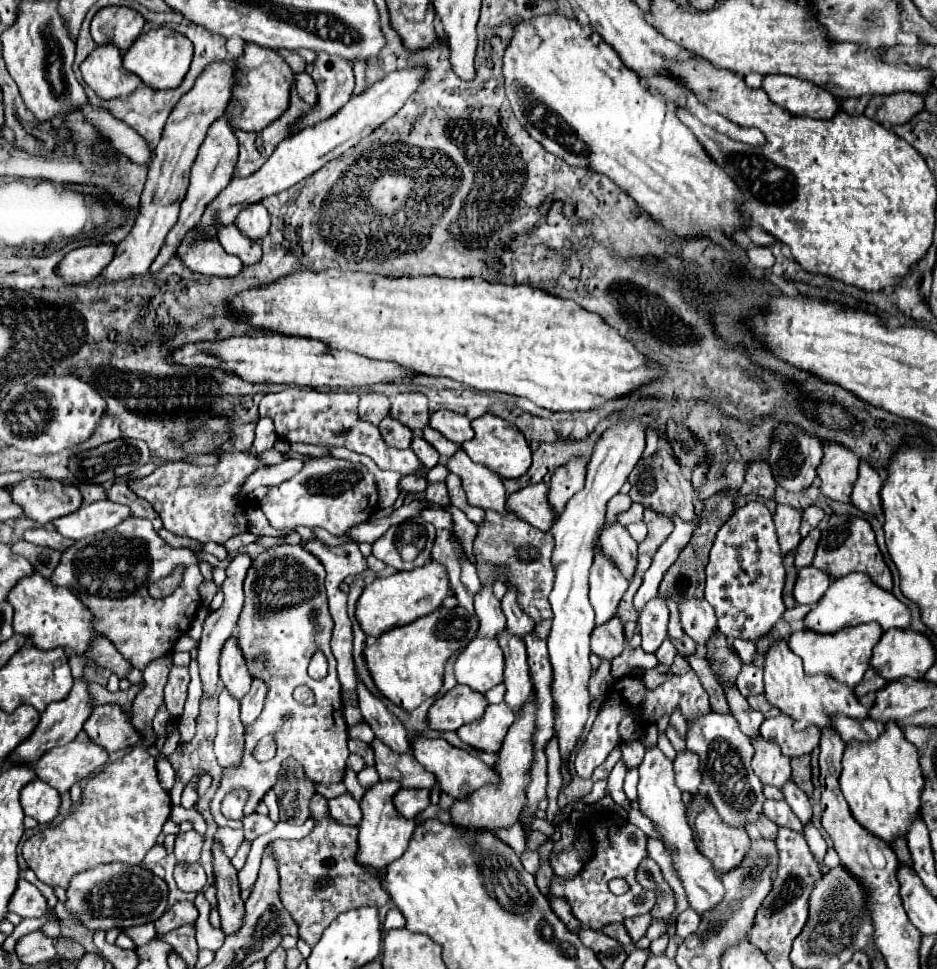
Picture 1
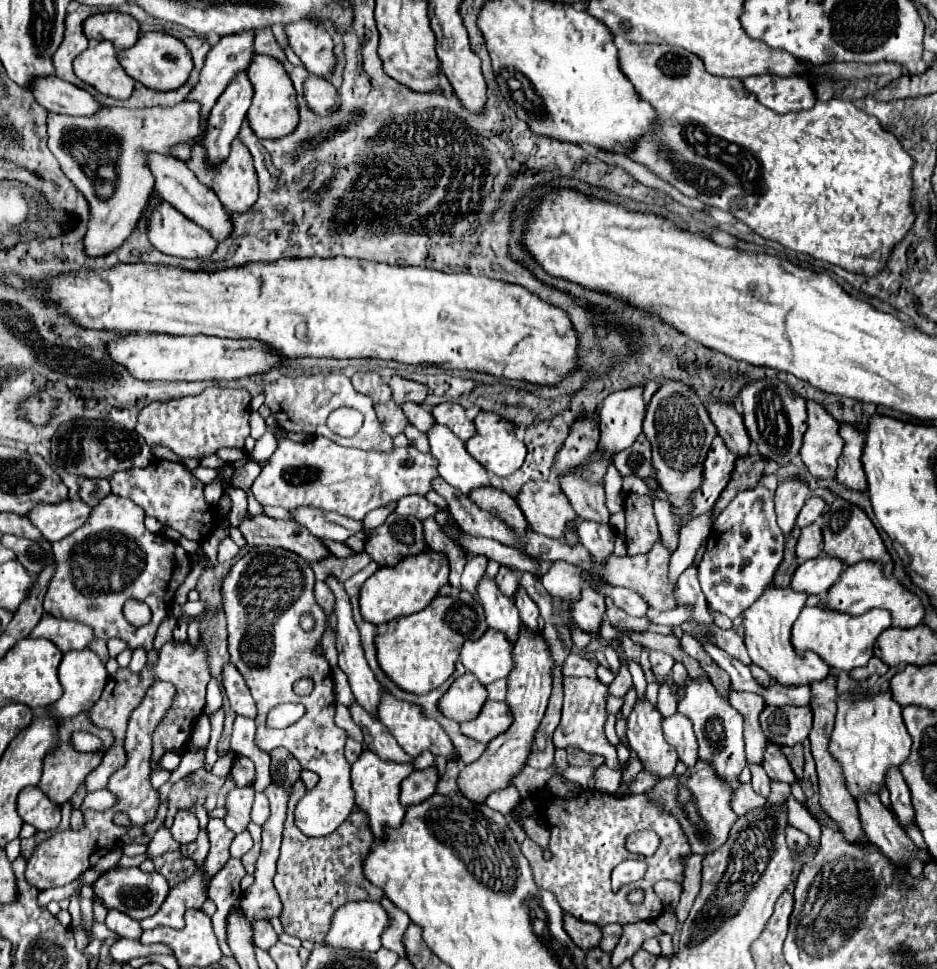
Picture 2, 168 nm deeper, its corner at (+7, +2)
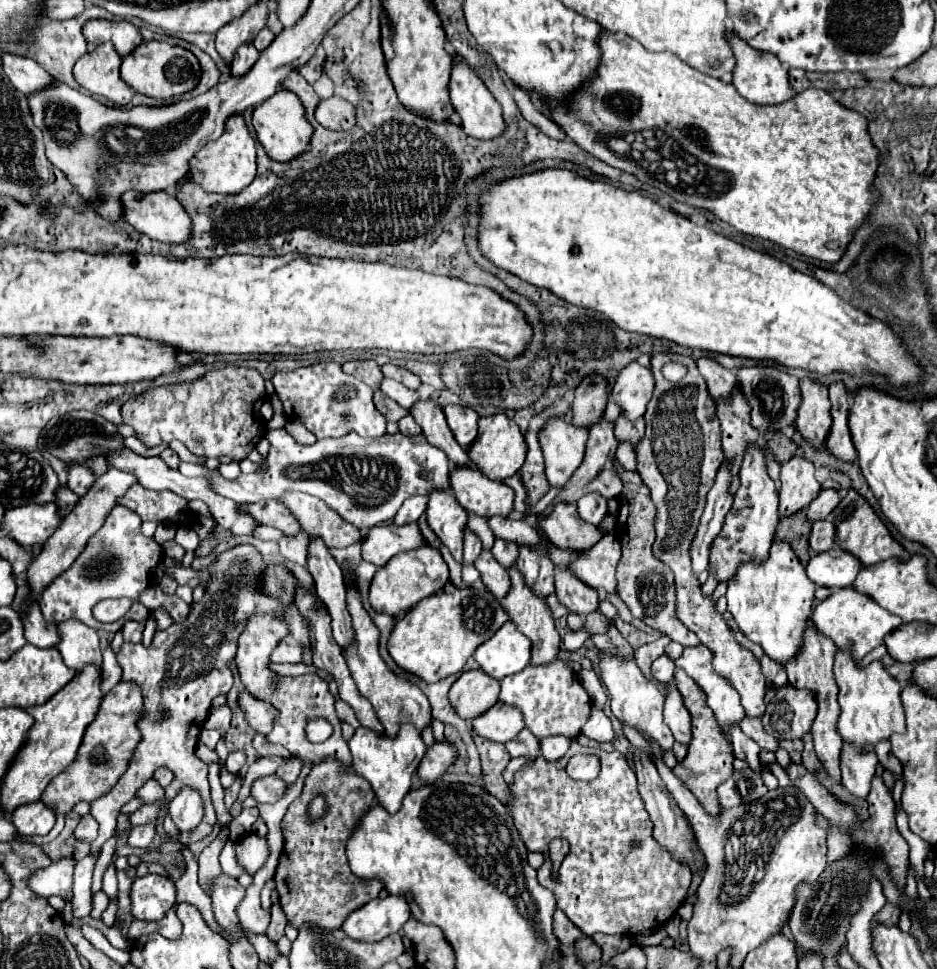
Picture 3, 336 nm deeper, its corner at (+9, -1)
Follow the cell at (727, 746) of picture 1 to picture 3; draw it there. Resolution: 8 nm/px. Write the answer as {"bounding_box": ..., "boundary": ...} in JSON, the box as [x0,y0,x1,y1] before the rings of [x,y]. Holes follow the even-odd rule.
{"bounding_box":[676,645,746,735],"boundary":[[[704,645],[686,647],[680,659],[676,659],[676,667],[684,669],[688,677],[694,677],[696,685],[704,691],[706,703],[714,711],[716,721],[722,725],[724,735],[728,735],[732,723],[740,725],[746,713],[740,705],[740,695],[728,685],[724,677],[714,673],[710,661],[712,653]]]}

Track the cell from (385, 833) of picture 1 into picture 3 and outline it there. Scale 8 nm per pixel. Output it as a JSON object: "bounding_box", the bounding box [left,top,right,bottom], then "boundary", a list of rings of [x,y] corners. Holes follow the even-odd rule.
{"bounding_box":[348,725,426,813],"boundary":[[[402,725],[396,739],[390,739],[390,737],[378,735],[366,727],[358,727],[348,745],[350,745],[352,757],[354,757],[352,767],[354,767],[356,775],[364,775],[364,779],[368,779],[368,783],[372,785],[372,791],[376,793],[378,805],[382,805],[388,813],[396,813],[402,805],[404,795],[412,787],[412,775],[416,773],[416,769],[426,753],[420,733],[412,725]]]}

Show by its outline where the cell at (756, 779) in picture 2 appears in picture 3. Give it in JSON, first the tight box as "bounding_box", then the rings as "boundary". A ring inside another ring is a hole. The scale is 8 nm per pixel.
{"bounding_box":[730,727,762,775],"boundary":[[[732,727],[730,729],[730,735],[732,735],[732,745],[734,745],[734,757],[736,759],[742,759],[748,763],[748,767],[762,775],[762,765],[760,765],[760,747],[756,747],[756,743],[752,739],[748,739],[740,727]]]}

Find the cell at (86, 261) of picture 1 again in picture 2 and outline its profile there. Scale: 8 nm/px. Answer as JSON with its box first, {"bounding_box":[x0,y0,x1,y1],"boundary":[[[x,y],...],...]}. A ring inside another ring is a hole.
{"bounding_box":[48,102,206,256],"boundary":[[[178,102],[172,108],[142,108],[142,110],[128,110],[128,108],[106,108],[102,106],[92,116],[68,116],[68,114],[54,114],[48,112],[48,148],[56,156],[62,172],[68,180],[78,188],[78,192],[86,198],[90,206],[90,222],[88,232],[84,238],[86,254],[88,256],[104,256],[120,248],[120,244],[130,236],[130,232],[142,220],[146,204],[154,194],[154,176],[148,168],[146,154],[156,152],[162,156],[174,156],[172,150],[178,144],[196,144],[206,136],[206,126],[200,124],[202,112],[198,102]]]}

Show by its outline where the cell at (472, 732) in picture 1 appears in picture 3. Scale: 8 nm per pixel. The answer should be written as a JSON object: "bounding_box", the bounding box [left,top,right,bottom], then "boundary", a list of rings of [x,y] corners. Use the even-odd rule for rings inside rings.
{"bounding_box":[472,701,524,743],"boundary":[[[498,701],[486,713],[476,717],[472,721],[472,727],[476,735],[484,739],[490,739],[496,743],[508,743],[524,729],[524,719],[516,707]]]}

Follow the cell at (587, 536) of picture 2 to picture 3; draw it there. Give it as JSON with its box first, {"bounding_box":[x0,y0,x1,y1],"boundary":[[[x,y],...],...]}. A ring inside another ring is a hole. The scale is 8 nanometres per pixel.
{"bounding_box":[578,493,608,535],"boundary":[[[588,493],[582,499],[578,499],[578,513],[584,521],[592,523],[594,527],[600,529],[602,535],[606,535],[606,531],[600,527],[600,523],[608,515],[608,509],[606,509],[606,499],[600,493]]]}

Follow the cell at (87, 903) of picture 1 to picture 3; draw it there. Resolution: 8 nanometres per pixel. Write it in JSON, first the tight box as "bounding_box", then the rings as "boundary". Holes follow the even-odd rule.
{"bounding_box":[130,875,176,921],"boundary":[[[144,875],[134,879],[130,889],[132,917],[142,921],[160,921],[176,903],[176,887],[164,875]]]}

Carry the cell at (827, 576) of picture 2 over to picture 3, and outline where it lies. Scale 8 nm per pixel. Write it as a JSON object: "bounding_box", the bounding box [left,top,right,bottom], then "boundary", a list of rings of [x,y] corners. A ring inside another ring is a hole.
{"bounding_box":[806,545,862,589],"boundary":[[[834,545],[830,551],[810,557],[806,565],[806,575],[820,587],[842,589],[842,587],[848,587],[856,579],[860,569],[862,565],[854,555]]]}

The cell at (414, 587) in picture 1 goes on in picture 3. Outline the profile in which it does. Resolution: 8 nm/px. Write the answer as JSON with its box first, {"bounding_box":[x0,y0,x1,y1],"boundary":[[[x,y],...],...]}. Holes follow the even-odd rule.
{"bounding_box":[368,545,448,617],"boundary":[[[422,545],[416,551],[396,555],[396,559],[388,561],[382,569],[378,569],[370,583],[368,599],[374,611],[398,617],[400,613],[414,607],[420,599],[438,593],[446,583],[448,583],[448,565],[444,563],[440,551],[430,545]]]}

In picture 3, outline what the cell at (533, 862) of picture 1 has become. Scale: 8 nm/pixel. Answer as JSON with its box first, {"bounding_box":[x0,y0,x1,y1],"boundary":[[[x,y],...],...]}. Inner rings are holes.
{"bounding_box":[510,739,692,935],"boundary":[[[574,739],[568,753],[558,761],[550,763],[544,757],[538,757],[534,763],[526,763],[514,773],[514,785],[510,787],[514,825],[526,847],[544,855],[544,865],[538,869],[538,883],[556,895],[558,909],[562,909],[568,919],[586,935],[636,935],[644,929],[658,929],[668,919],[672,919],[676,909],[682,905],[692,873],[688,871],[688,867],[684,867],[684,863],[676,863],[676,859],[672,859],[672,855],[668,855],[668,851],[664,851],[664,847],[660,847],[660,843],[656,843],[656,839],[652,837],[652,819],[648,819],[648,813],[644,811],[644,799],[640,799],[636,775],[630,769],[626,757],[618,751],[606,753],[600,749],[592,749],[590,753],[600,759],[600,773],[592,781],[576,781],[564,773],[568,759],[576,753],[588,753],[588,749]],[[554,837],[564,837],[570,843],[570,853],[558,869],[556,879],[552,879],[552,865],[548,857],[548,843]],[[630,841],[640,841],[642,847],[628,849]]]}

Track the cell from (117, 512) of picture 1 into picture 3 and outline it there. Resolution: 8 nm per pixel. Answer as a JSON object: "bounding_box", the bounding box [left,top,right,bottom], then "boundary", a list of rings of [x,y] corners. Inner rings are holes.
{"bounding_box":[4,503,60,545],"boundary":[[[30,503],[8,509],[4,515],[4,533],[12,535],[20,545],[44,545],[46,539],[60,527],[60,507],[56,503]]]}

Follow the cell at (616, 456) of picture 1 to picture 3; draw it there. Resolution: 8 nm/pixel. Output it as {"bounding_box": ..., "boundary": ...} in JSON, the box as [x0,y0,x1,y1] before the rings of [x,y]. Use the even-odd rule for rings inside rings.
{"bounding_box":[610,361,654,421],"boundary":[[[634,361],[628,367],[624,367],[624,371],[620,371],[610,391],[610,399],[620,407],[624,419],[636,421],[638,417],[644,415],[646,405],[652,397],[652,389],[654,389],[652,371]]]}

